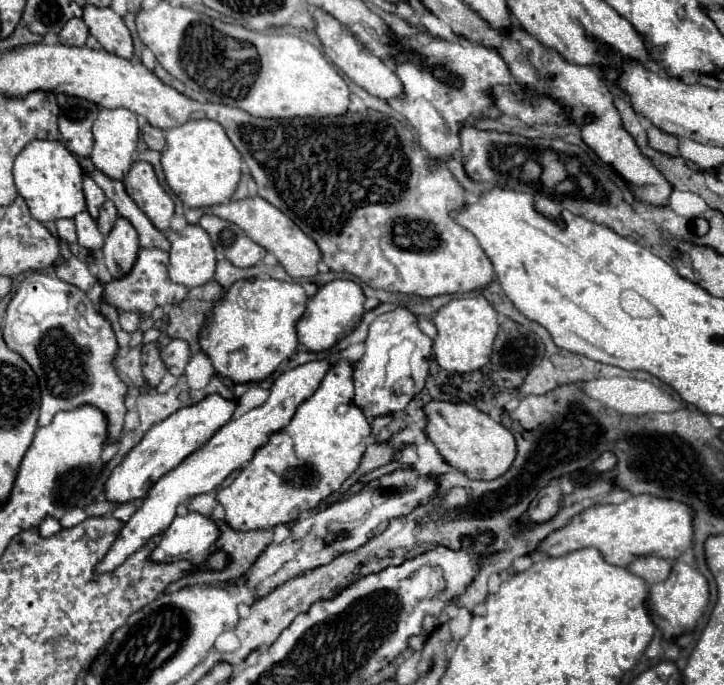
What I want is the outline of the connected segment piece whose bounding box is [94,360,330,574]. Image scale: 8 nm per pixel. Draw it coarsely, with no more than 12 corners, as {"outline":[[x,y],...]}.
{"outline":[[330,364],[296,366],[154,482],[98,574],[160,536],[292,420]]}

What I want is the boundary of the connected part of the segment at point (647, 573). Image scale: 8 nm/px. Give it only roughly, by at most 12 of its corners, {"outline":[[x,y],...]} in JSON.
{"outline":[[640,556],[628,566],[648,584],[668,578],[672,566],[658,556]]}

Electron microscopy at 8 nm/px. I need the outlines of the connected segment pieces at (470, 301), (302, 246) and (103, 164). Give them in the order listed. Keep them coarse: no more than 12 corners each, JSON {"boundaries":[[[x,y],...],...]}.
{"boundaries":[[[484,296],[438,310],[434,354],[464,374],[490,362],[496,310]],[[252,196],[186,210],[214,214],[272,252],[292,278],[318,274],[318,246],[284,212]],[[102,108],[94,166],[124,180],[138,142],[136,114]]]}

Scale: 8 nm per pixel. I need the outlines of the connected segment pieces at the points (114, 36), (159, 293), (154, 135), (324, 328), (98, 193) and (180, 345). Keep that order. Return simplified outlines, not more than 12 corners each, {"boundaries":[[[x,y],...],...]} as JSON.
{"boundaries":[[[84,6],[82,20],[106,52],[130,60],[132,36],[110,8]],[[140,248],[132,270],[104,286],[116,310],[150,318],[182,302],[168,278],[168,252]],[[142,126],[142,138],[150,150],[162,152],[166,146],[160,128]],[[332,280],[308,300],[298,340],[330,350],[364,316],[354,280]],[[84,178],[86,206],[92,218],[104,204],[104,192]],[[184,340],[162,348],[162,360],[174,376],[184,374],[190,348]]]}

